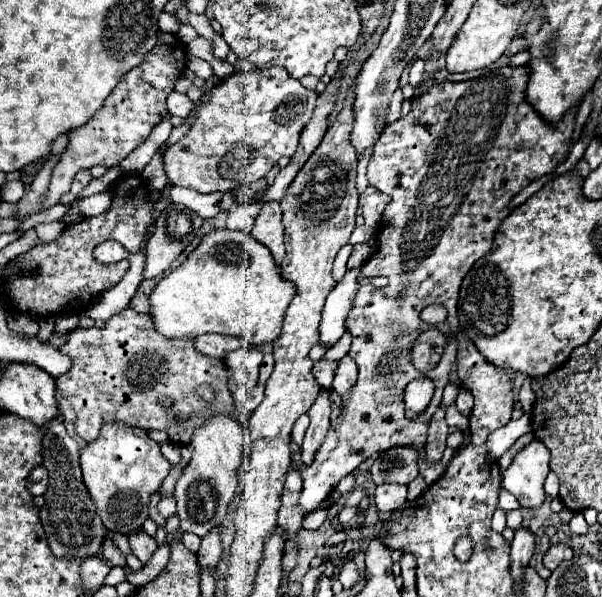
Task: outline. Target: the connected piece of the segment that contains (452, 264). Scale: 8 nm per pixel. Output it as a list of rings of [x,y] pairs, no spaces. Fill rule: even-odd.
[[[502,67],[498,71],[490,71],[488,75],[482,75],[478,79],[470,81],[444,81],[434,83],[428,87],[428,91],[416,91],[416,101],[412,103],[412,111],[398,119],[396,123],[388,125],[384,135],[378,139],[374,153],[368,163],[368,181],[372,187],[376,187],[380,193],[390,193],[392,199],[386,205],[380,221],[378,231],[378,245],[372,255],[362,267],[364,277],[384,277],[386,285],[376,287],[372,283],[358,287],[358,293],[354,297],[352,309],[346,317],[346,331],[352,335],[352,347],[348,355],[358,365],[358,381],[356,385],[342,395],[342,413],[332,423],[326,441],[322,443],[320,451],[316,453],[316,459],[312,465],[308,465],[302,471],[302,495],[300,505],[304,509],[304,515],[312,509],[318,509],[322,499],[332,493],[342,477],[352,473],[362,461],[370,459],[372,455],[384,453],[392,447],[412,447],[420,455],[420,475],[428,485],[432,485],[444,469],[440,467],[440,461],[434,465],[428,465],[426,461],[426,437],[428,437],[428,423],[434,415],[434,411],[440,405],[442,391],[448,383],[450,369],[456,361],[456,339],[452,335],[446,353],[436,369],[428,373],[420,373],[412,361],[410,351],[414,345],[414,339],[422,331],[428,331],[430,325],[420,319],[420,311],[426,305],[440,303],[448,309],[448,319],[438,325],[440,331],[458,331],[458,291],[464,275],[470,271],[470,267],[492,249],[492,239],[498,229],[498,225],[504,221],[504,217],[510,215],[510,201],[514,195],[518,195],[526,185],[530,185],[534,179],[554,171],[564,159],[568,157],[568,145],[574,131],[574,117],[576,107],[568,111],[568,115],[556,123],[546,123],[524,99],[528,83],[528,67]],[[406,255],[426,255],[420,261],[408,261]],[[432,279],[434,291],[426,297],[418,297],[418,287],[422,281]],[[418,377],[430,377],[436,385],[436,393],[432,397],[432,403],[428,407],[428,413],[420,415],[414,421],[408,421],[404,415],[404,389],[412,379]]]

